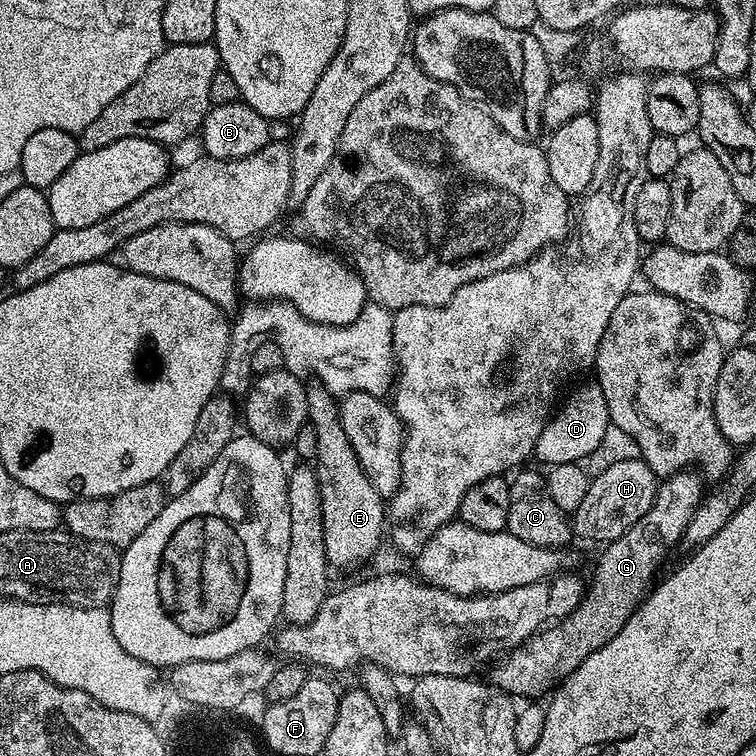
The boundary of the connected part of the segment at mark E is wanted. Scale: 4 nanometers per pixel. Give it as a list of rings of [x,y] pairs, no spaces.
[[[323,386],[315,387],[308,388],[308,423],[314,426],[314,435],[318,438],[318,454],[314,467],[318,478],[318,490],[322,498],[326,558],[333,569],[344,568],[347,564],[364,564],[379,550],[380,535],[383,532],[385,535],[386,504],[378,494],[378,490],[374,490],[370,478],[366,478],[366,474],[354,454],[354,446],[350,446],[350,438],[346,438],[346,430],[342,430],[337,397],[333,396],[331,392],[327,392]]]

